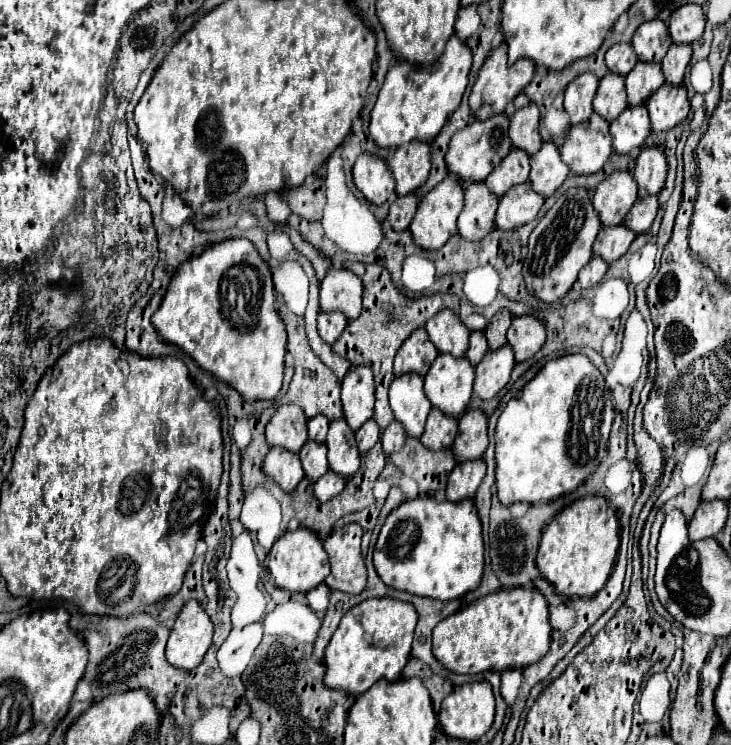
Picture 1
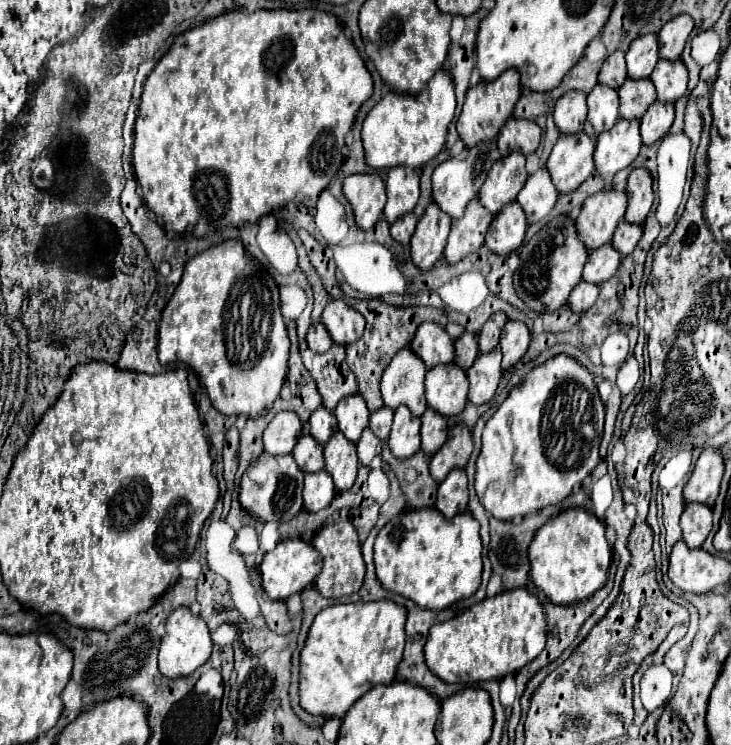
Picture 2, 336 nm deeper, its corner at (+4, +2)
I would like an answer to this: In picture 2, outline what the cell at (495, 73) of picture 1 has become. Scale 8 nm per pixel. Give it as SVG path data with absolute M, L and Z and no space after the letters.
M516 69L504 71L496 81L490 81L490 83L482 81L476 87L470 87L466 93L462 113L460 113L458 123L456 123L458 135L464 141L464 145L474 147L480 141L494 139L500 133L500 129L504 127L504 123L510 119L518 97L520 97L520 75Z

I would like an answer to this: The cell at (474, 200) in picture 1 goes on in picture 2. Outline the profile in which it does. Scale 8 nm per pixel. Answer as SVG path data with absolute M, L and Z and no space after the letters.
M472 199L466 207L464 217L452 221L448 245L444 251L444 259L454 265L462 261L466 255L478 251L484 243L484 235L492 223L494 215L484 211L478 199Z

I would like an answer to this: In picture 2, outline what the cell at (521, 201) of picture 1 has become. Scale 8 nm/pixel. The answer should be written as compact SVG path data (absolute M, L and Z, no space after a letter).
M516 201L508 203L490 223L484 245L492 253L510 255L512 251L516 251L522 245L526 227L528 227L528 223L526 223L526 215L524 215L522 207Z

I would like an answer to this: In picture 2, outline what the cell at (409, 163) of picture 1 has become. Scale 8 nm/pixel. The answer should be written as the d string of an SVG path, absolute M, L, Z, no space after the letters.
M392 167L386 175L388 203L384 207L384 219L394 223L398 217L412 213L420 197L420 175L408 167Z

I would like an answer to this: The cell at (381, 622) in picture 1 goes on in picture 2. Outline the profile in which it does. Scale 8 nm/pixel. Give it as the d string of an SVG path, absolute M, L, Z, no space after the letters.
M370 601L370 603L346 603L346 605L330 605L326 607L324 611L320 611L308 631L308 639L306 639L306 645L300 653L300 705L304 711L308 711L310 715L314 717L338 717L342 719L346 715L346 711L368 691L372 689L374 685L388 685L394 681L394 675L396 675L396 667L402 659L402 653L404 653L404 619L406 619L406 611L404 607L396 605L394 601Z

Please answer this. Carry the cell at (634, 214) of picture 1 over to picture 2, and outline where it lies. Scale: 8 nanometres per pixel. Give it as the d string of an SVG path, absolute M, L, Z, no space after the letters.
M620 223L616 233L614 233L614 241L612 245L616 247L618 253L622 253L622 257L630 255L636 247L636 243L640 241L642 237L642 227L640 225L632 225L632 223Z

